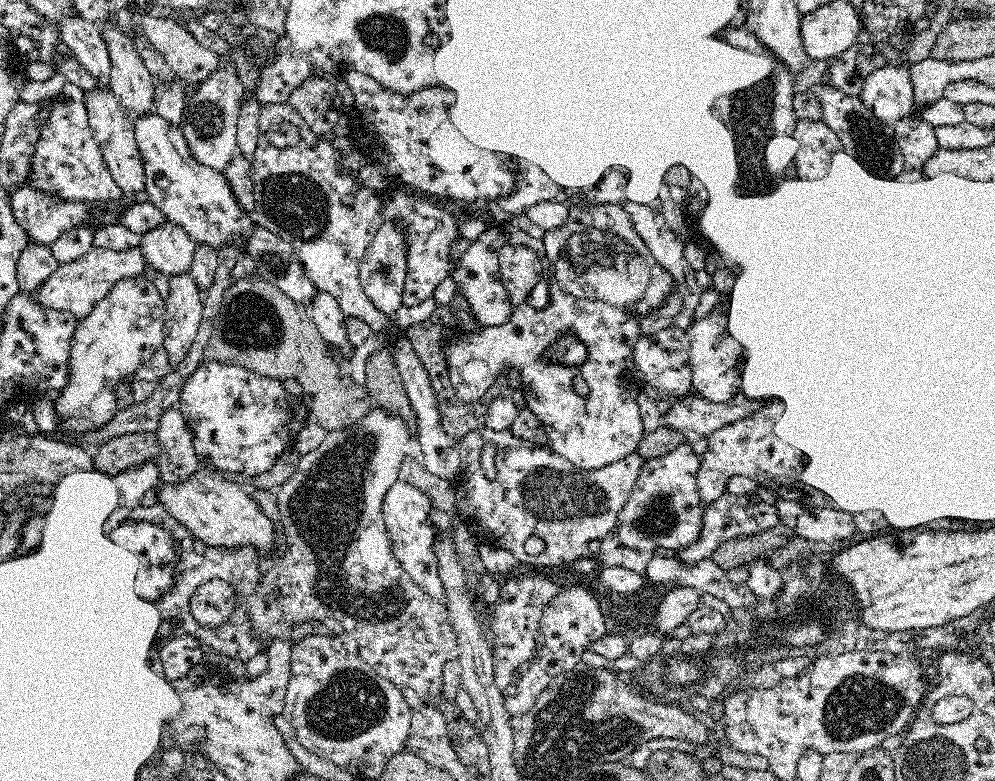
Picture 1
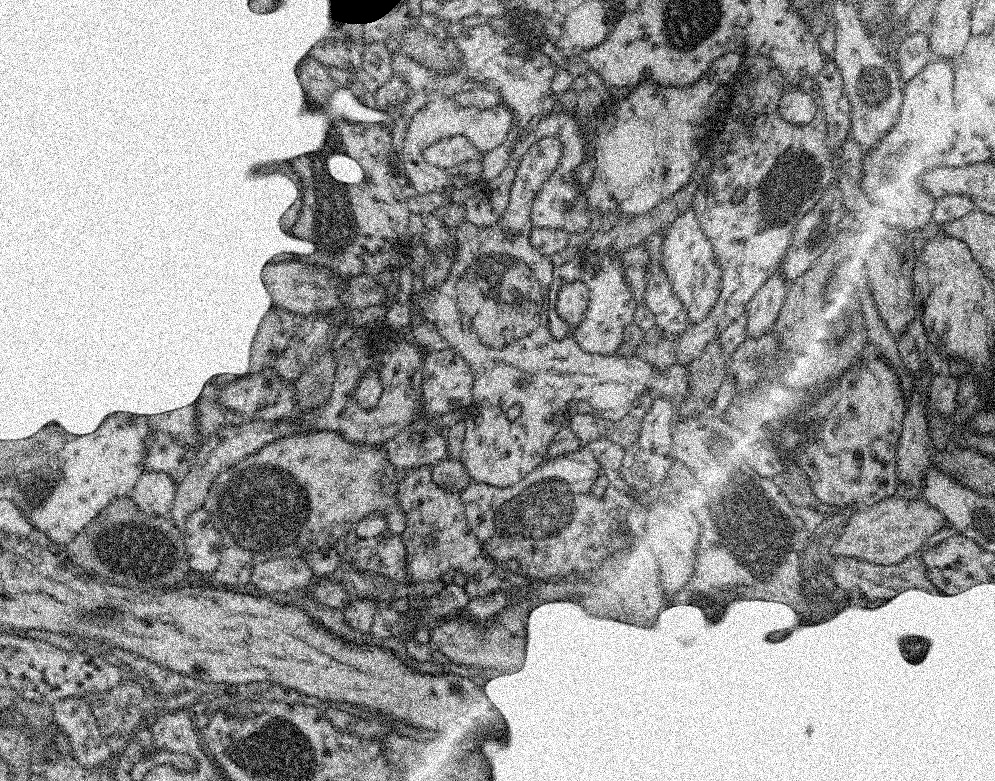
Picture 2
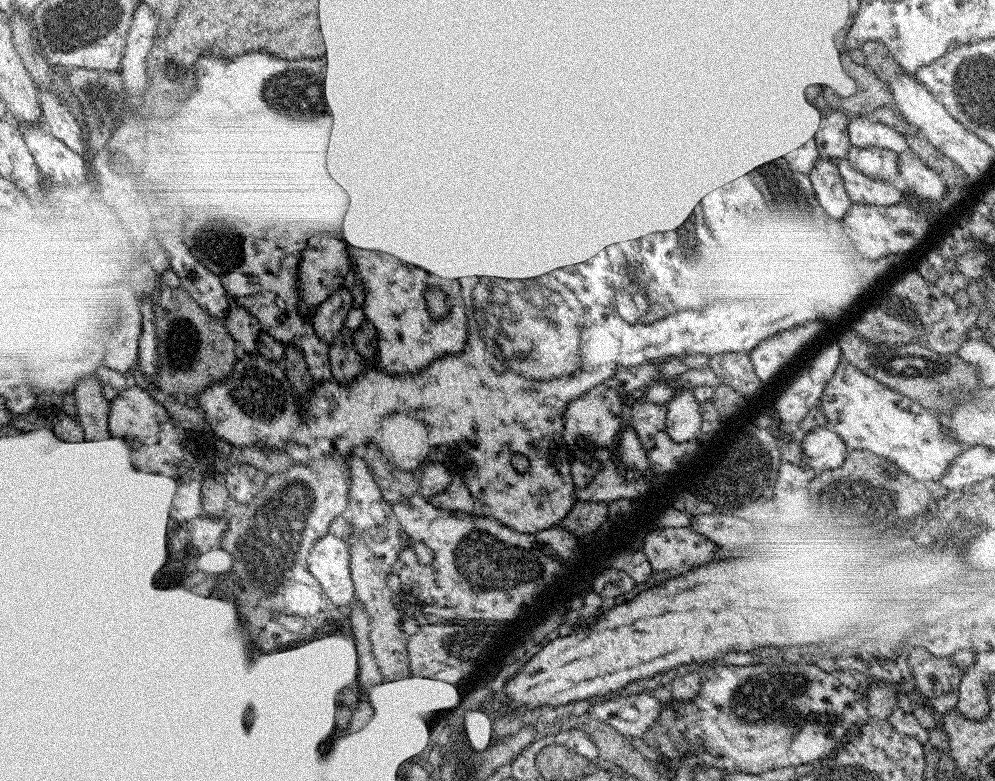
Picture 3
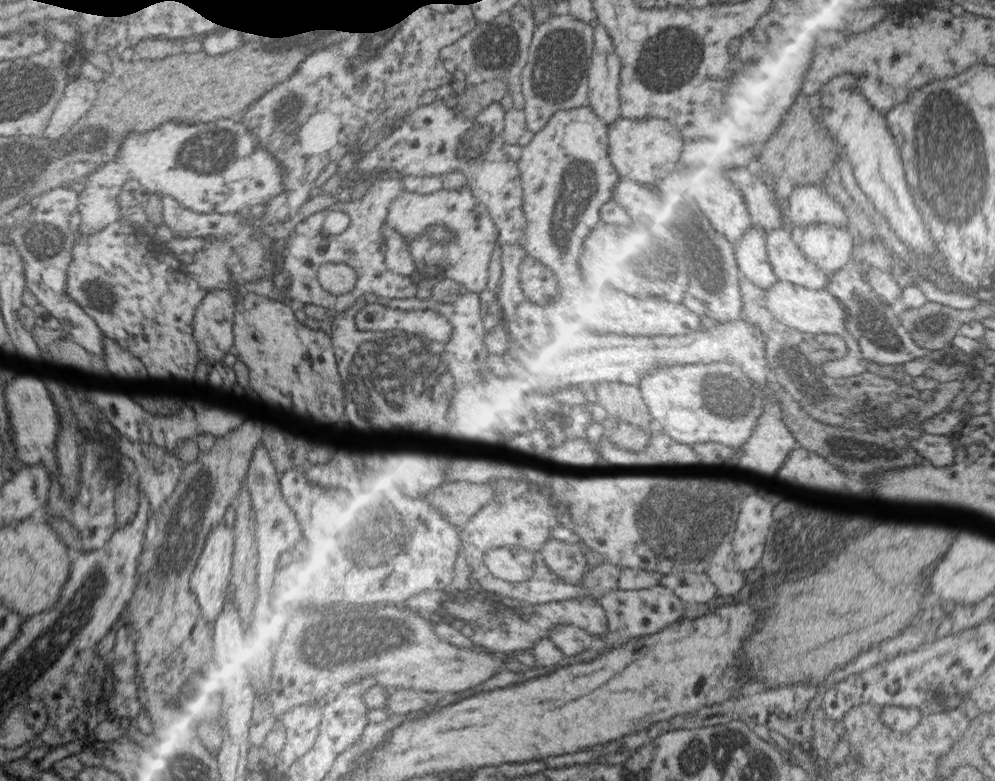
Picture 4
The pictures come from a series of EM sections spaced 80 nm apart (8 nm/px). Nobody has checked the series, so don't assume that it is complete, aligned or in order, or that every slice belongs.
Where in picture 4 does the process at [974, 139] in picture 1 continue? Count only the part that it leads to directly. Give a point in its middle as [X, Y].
[790, 264]

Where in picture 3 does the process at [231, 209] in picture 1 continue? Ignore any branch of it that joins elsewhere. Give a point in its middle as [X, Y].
[76, 201]

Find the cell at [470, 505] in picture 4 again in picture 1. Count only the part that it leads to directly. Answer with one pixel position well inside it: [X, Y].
[662, 441]

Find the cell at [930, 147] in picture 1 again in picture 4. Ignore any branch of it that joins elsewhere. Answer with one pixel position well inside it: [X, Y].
[752, 258]

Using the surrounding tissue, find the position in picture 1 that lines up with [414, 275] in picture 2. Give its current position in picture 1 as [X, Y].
[694, 253]

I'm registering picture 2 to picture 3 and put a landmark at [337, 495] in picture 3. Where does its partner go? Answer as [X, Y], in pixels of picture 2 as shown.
[681, 442]

